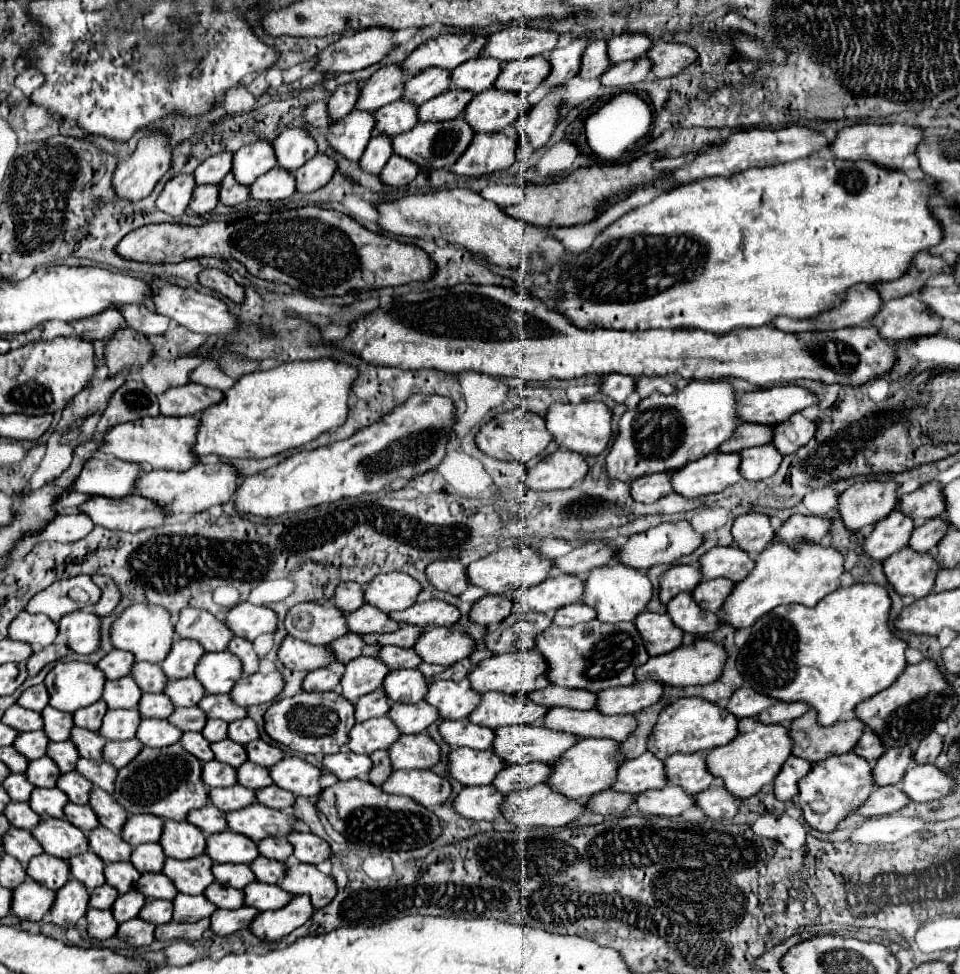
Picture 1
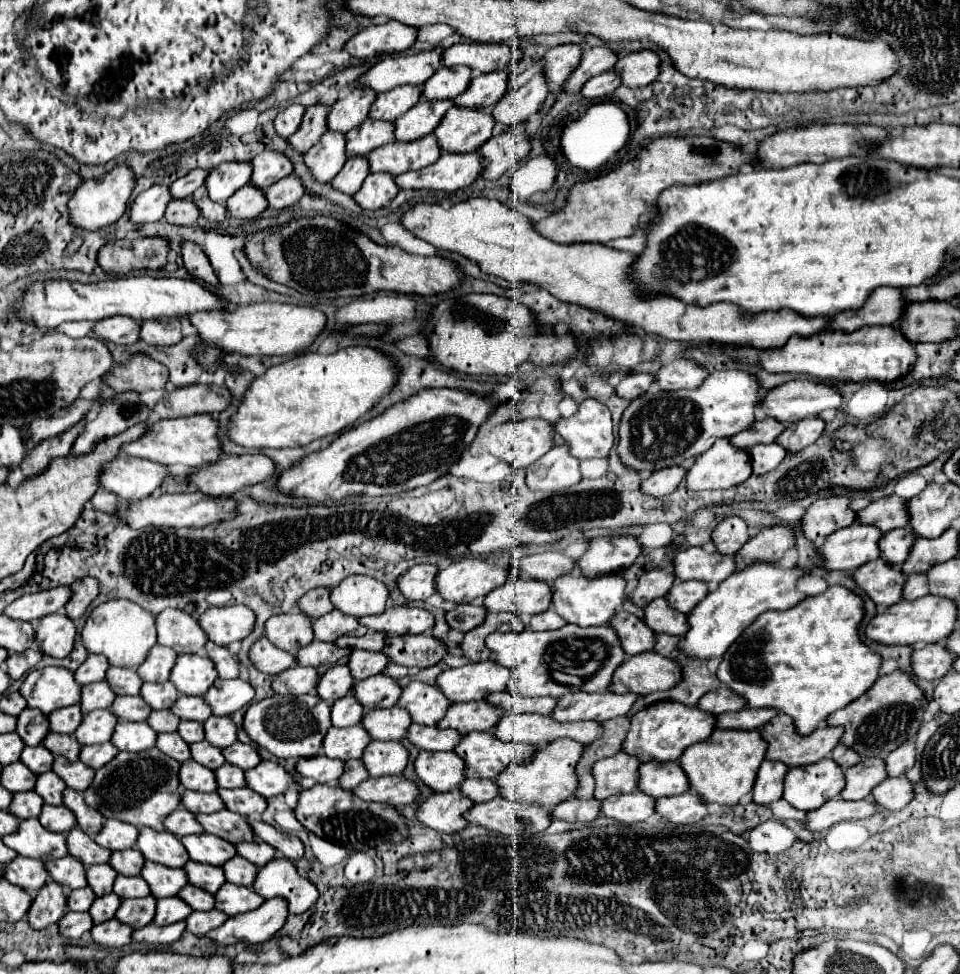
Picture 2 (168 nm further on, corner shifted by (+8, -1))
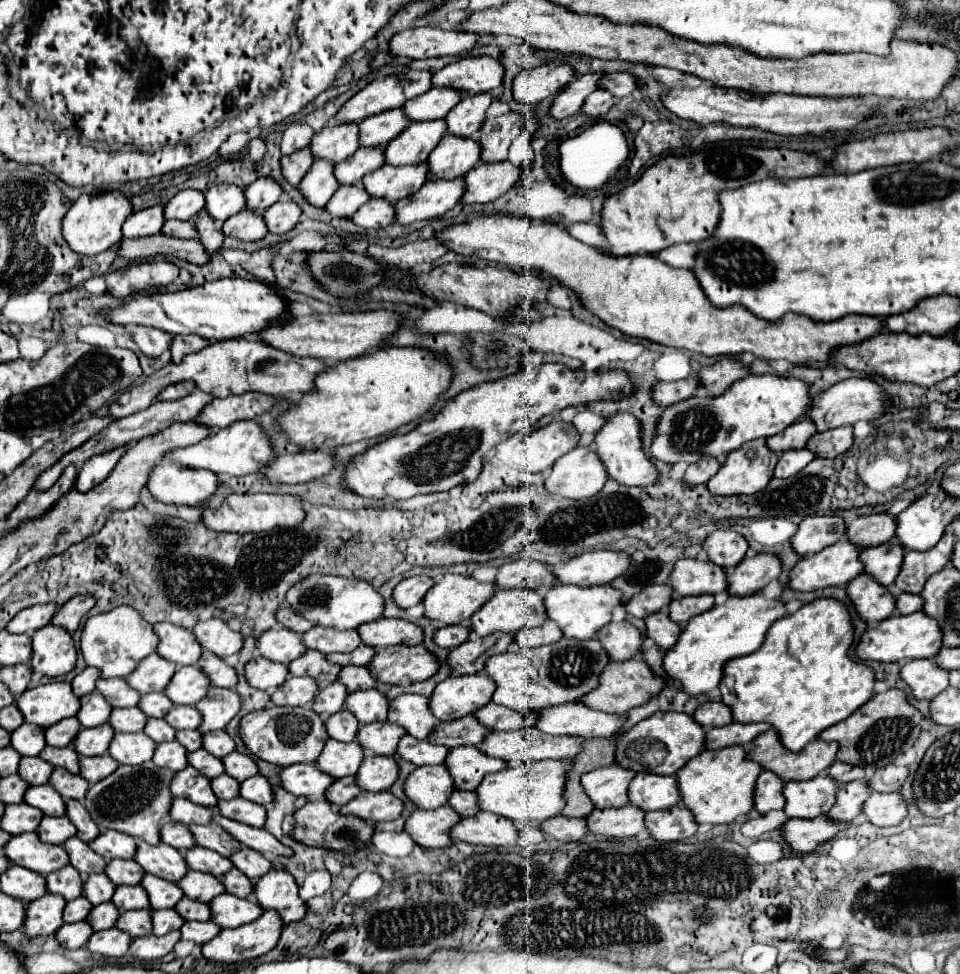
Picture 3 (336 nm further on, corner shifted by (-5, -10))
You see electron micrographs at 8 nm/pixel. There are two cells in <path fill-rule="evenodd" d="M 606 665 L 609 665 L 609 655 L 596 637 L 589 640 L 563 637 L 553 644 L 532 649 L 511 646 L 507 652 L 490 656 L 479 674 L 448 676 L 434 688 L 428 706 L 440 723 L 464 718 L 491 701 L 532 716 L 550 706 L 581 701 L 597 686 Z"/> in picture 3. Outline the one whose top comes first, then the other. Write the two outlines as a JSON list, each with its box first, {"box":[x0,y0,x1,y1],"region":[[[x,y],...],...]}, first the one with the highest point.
[{"box":[483,637,609,716],"region":[[[563,637],[558,642],[538,648],[511,646],[507,652],[490,656],[483,673],[495,684],[491,699],[494,705],[532,716],[550,706],[581,701],[597,686],[598,677],[601,677],[606,665],[609,665],[609,655],[596,637],[589,640]]]},{"box":[429,673,495,723],"region":[[[485,673],[448,676],[429,698],[430,712],[440,723],[459,720],[491,702],[495,684]]]}]

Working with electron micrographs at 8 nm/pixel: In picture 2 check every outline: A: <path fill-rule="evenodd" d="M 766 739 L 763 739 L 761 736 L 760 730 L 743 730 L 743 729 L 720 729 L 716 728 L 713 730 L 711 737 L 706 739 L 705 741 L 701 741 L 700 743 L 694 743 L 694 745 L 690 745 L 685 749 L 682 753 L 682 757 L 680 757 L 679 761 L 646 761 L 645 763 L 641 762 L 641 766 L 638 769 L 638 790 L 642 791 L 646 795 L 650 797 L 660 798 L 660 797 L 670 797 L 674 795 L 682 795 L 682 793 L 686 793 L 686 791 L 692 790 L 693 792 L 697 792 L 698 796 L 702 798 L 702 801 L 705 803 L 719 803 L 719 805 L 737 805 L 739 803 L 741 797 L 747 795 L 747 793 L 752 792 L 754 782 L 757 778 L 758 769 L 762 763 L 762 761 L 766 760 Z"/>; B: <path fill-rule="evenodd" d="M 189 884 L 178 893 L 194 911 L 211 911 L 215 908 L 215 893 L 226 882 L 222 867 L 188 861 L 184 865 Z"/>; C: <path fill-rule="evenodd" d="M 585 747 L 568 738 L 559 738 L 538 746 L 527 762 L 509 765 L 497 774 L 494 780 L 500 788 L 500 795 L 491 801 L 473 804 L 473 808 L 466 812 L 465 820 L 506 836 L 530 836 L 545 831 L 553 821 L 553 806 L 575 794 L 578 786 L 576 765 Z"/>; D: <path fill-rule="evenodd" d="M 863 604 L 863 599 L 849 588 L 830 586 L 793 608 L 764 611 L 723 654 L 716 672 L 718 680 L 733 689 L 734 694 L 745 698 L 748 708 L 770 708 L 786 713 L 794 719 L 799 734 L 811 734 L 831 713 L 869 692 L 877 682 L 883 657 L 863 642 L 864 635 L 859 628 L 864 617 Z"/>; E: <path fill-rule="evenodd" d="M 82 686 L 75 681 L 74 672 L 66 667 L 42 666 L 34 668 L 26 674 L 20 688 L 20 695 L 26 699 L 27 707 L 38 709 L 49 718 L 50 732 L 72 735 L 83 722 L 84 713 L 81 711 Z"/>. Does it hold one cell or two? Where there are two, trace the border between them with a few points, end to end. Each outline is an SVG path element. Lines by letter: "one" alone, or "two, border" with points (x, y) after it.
A: two, border (679, 761), (680, 767), (688, 779), (690, 789)
B: two, border (189, 884), (194, 884), (214, 894)
C: two, border (500, 795), (517, 802), (538, 803), (551, 808)
D: one
E: two, border (79, 703), (76, 702), (57, 708), (47, 715)

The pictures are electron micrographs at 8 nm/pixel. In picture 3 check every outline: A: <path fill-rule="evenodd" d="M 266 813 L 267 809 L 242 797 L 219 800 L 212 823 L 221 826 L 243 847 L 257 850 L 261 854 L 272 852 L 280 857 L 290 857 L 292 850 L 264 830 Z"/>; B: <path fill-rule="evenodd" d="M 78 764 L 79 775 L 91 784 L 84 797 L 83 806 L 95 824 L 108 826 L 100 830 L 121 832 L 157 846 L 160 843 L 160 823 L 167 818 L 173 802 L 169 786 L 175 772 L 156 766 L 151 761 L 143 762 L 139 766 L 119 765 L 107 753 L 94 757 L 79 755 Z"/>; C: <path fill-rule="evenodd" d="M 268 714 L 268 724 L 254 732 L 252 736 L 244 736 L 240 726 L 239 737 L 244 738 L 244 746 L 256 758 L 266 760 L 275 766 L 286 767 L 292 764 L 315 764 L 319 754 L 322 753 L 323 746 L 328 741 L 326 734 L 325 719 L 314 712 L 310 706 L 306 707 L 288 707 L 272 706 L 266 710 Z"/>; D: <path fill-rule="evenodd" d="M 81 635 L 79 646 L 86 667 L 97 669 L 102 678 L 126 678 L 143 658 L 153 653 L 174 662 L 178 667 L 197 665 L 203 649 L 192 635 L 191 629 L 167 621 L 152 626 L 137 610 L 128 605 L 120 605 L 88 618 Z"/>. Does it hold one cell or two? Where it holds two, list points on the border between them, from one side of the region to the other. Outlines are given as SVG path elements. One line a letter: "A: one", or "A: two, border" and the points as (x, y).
A: two, border (215, 811), (247, 825), (262, 827)
B: two, border (119, 765), (112, 773), (91, 785)
C: one
D: two, border (153, 626), (152, 629), (158, 641), (155, 649), (156, 652)

